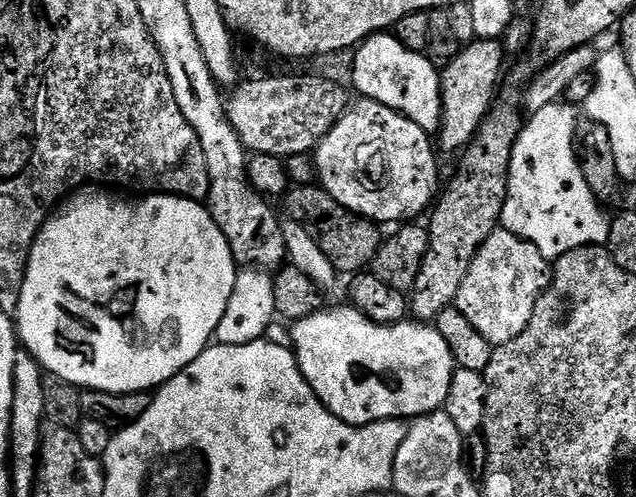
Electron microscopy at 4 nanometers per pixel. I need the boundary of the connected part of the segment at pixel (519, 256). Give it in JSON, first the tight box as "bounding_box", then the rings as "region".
{"bounding_box":[456,229,551,345],"region":[[[498,229],[483,241],[479,253],[475,253],[475,261],[471,261],[471,269],[467,269],[467,277],[463,277],[463,286],[457,294],[456,306],[487,337],[487,341],[494,345],[506,343],[519,333],[529,328],[531,317],[535,313],[535,305],[539,297],[549,290],[551,282],[551,263],[543,257],[543,253],[533,244],[532,239],[524,239],[522,235],[516,235],[504,229]]]}

